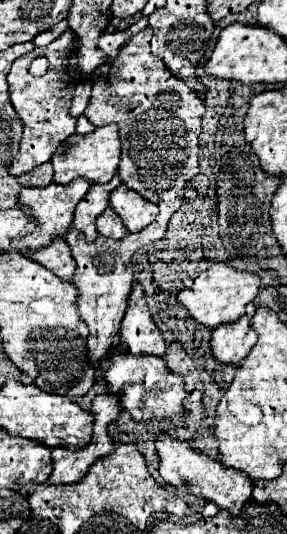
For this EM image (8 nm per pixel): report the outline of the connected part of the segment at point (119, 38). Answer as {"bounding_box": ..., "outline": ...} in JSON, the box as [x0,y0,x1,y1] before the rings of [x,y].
{"bounding_box":[97,16,147,58],"outline":[[[143,16],[139,22],[131,24],[131,26],[125,30],[117,30],[117,32],[111,32],[111,34],[109,34],[109,32],[103,32],[103,34],[99,36],[97,46],[107,54],[108,58],[115,58],[117,52],[120,52],[121,48],[131,40],[131,36],[137,34],[137,32],[141,32],[145,26],[147,26],[147,16]]]}

